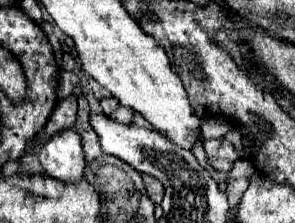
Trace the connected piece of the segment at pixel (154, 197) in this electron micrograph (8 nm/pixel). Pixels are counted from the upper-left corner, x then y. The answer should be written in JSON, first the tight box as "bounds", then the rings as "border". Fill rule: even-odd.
{"bounds":[143,175,163,203],"border":[[[143,175],[143,183],[147,187],[147,193],[151,195],[151,201],[153,203],[161,203],[161,199],[163,199],[163,185],[161,185],[161,181],[151,177],[151,175]]]}

